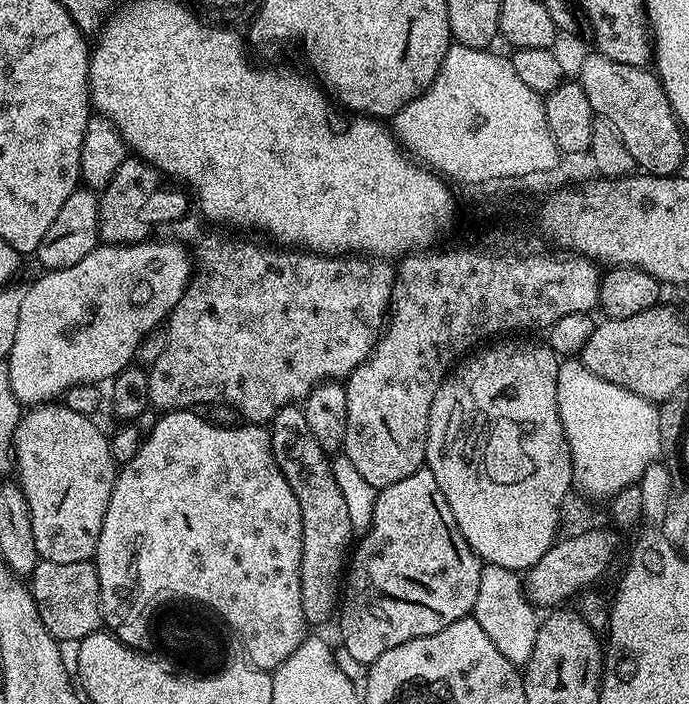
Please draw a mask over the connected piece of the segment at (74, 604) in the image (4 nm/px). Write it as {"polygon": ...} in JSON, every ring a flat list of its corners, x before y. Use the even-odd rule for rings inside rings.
{"polygon":[[39,560,30,577,30,591,38,606,42,626,57,642,79,642,91,632,101,631,100,583,92,560,82,562,50,562]]}

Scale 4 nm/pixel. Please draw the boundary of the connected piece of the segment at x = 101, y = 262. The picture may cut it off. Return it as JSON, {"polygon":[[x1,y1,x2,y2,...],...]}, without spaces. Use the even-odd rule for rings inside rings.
{"polygon":[[149,238,139,244,101,243,94,250,90,250,90,254,86,254,86,258,82,258,82,262,74,262,74,266,45,271,43,274,40,274,44,276,38,277,29,288,25,287,23,289,14,344,10,347,10,352,6,359,10,372,10,386,13,387,13,392,20,400,21,405,35,406,55,401,57,398,63,397,67,388,73,388,75,384,99,385,101,383,100,380,105,380,105,382,111,381,113,377,119,375,125,367,131,365,136,360,134,358,136,351,140,348,140,343,147,338,148,332,154,331,159,324,161,327,168,317,171,316,178,306,178,302,183,298,184,291,188,289,188,281,194,275,194,260,190,255,189,249,180,242,168,240]]}

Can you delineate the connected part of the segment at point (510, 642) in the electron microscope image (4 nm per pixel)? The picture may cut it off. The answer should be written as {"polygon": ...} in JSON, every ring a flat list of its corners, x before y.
{"polygon":[[484,564,478,578,478,598,472,607,472,616,486,630,490,642,498,646,502,658,517,666,527,665,534,654,534,644,538,638,538,630,542,623,541,617,536,617,537,605,530,599,526,591,525,581,521,573,511,572,509,568]]}

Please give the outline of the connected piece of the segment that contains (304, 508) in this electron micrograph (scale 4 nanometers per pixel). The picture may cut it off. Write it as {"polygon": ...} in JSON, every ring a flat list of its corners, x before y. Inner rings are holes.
{"polygon":[[299,405,282,407,269,425,271,433,271,450,275,456,278,468,290,485,290,490,298,498,299,509,302,512,303,550,300,563,300,589,302,590,302,612,307,625,324,624,331,617,335,617,342,598,344,573,348,562,348,555,353,543,352,532,354,525,350,522,350,514,346,500,341,494,338,482,334,479,329,455,324,452,314,436,310,434,310,426,306,423,306,416]]}

